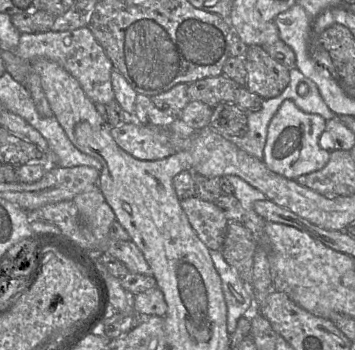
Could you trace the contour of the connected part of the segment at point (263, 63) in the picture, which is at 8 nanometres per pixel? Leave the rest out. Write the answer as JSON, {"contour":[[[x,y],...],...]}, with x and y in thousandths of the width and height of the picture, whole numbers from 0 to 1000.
{"contour":[[[701,131],[687,183],[696,203],[690,249],[741,286],[786,274],[814,240],[814,197],[732,131]]]}

